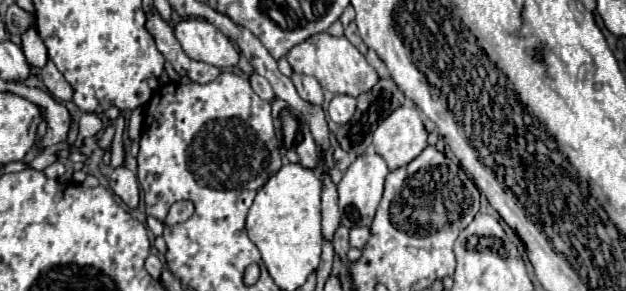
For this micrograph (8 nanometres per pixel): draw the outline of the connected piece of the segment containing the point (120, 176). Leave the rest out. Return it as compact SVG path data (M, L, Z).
M118 167L112 171L112 177L110 177L110 187L112 191L130 207L130 209L136 209L138 207L138 201L140 201L140 189L138 189L138 179L136 175L126 169L126 167Z

